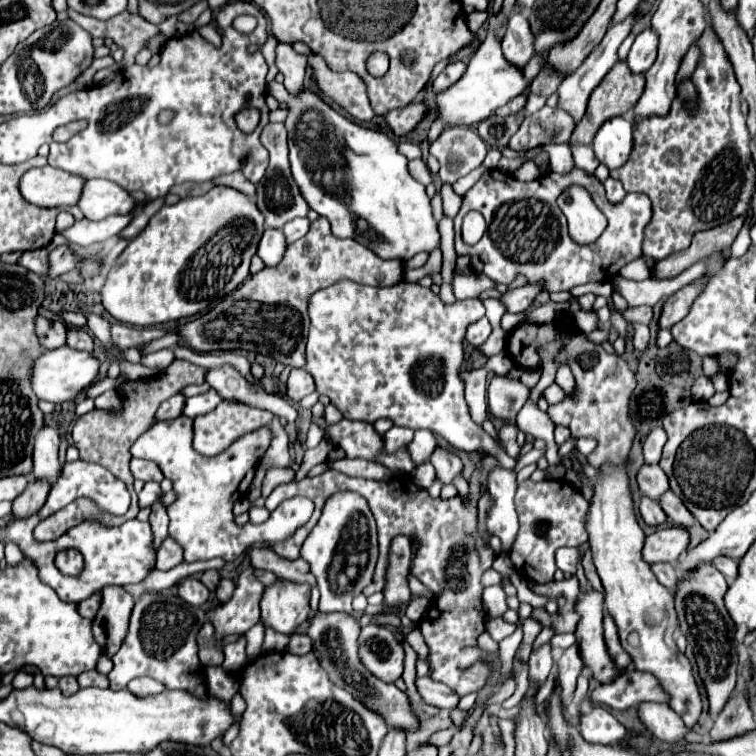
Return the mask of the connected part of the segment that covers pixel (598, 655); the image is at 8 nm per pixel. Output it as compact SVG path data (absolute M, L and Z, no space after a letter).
M587 587L575 603L575 613L581 617L575 629L575 637L585 665L591 667L593 677L597 681L613 681L623 671L615 669L603 641L603 593L595 591L593 587Z

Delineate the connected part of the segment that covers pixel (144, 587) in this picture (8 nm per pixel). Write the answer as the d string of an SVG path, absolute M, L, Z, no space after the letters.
M211 559L211 561L197 561L197 563L179 563L177 567L173 567L169 571L155 569L145 581L141 581L137 585L125 585L125 589L129 593L133 593L135 597L139 597L145 591L161 591L165 587L171 587L189 575L195 575L195 573L201 573L207 569L221 569L223 563L225 561L221 561L221 559Z

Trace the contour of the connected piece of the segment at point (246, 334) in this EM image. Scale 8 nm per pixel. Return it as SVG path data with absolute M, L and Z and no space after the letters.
M325 217L311 223L309 233L287 247L283 259L275 267L263 267L229 293L209 313L177 325L175 331L181 341L199 353L209 351L253 351L275 359L277 363L301 369L305 365L305 343L309 333L309 297L341 279L371 287L391 287L401 281L401 263L383 261L365 245L349 239L339 239L331 233L331 225Z

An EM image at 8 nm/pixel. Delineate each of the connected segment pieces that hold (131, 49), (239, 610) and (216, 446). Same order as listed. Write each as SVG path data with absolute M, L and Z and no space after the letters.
M129 11L119 13L117 17L111 17L107 21L99 21L93 17L81 17L79 13L69 13L69 17L81 25L91 37L103 37L103 39L113 39L115 45L125 49L123 57L123 67L129 67L135 63L135 55L143 49L145 39L153 37L159 29L157 25L145 21L139 15L133 15Z
M247 567L237 581L237 589L229 603L215 607L209 613L209 621L215 627L217 641L221 645L223 635L251 629L259 623L259 603L265 587L255 577L255 567Z
M221 401L213 411L193 419L193 449L203 457L215 457L217 453L223 453L225 449L229 449L231 443L237 441L239 437L243 437L245 433L251 433L251 431L257 431L257 429L269 425L271 419L273 419L273 413L269 413L269 411L249 407L245 403Z

